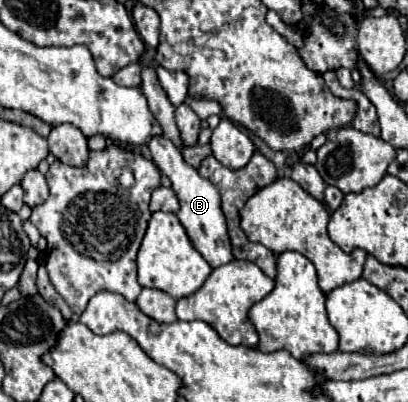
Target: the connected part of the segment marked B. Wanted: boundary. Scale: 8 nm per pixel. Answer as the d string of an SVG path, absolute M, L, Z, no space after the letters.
M153 137L147 147L151 151L153 163L159 167L161 173L165 173L171 179L171 187L173 187L177 199L179 199L177 217L179 217L181 225L185 227L185 231L187 231L193 247L203 255L203 259L211 267L219 267L219 265L225 265L225 263L233 261L225 215L221 213L221 195L219 195L217 187L209 179L201 177L195 167L187 165L185 159L183 159L183 155L181 155L181 149L175 147L169 139Z

